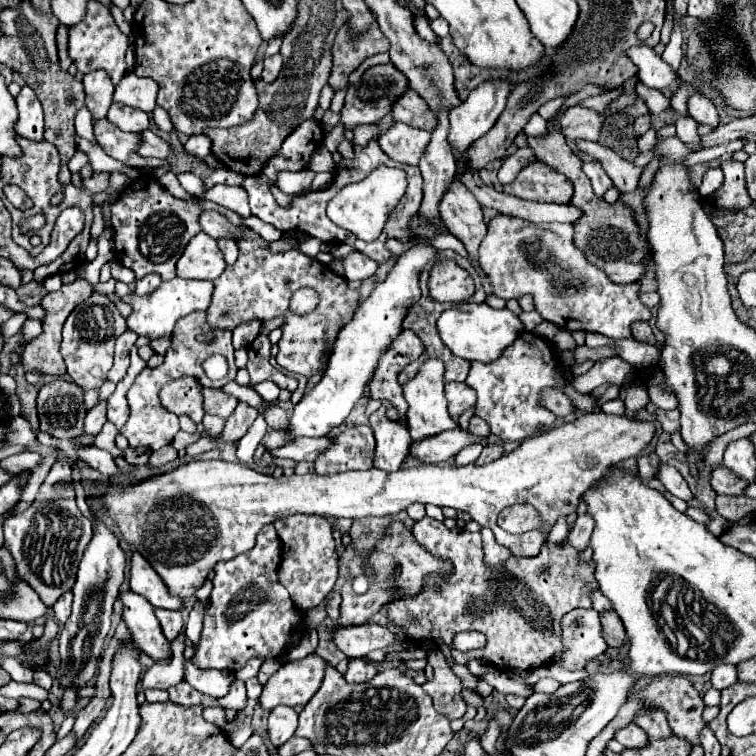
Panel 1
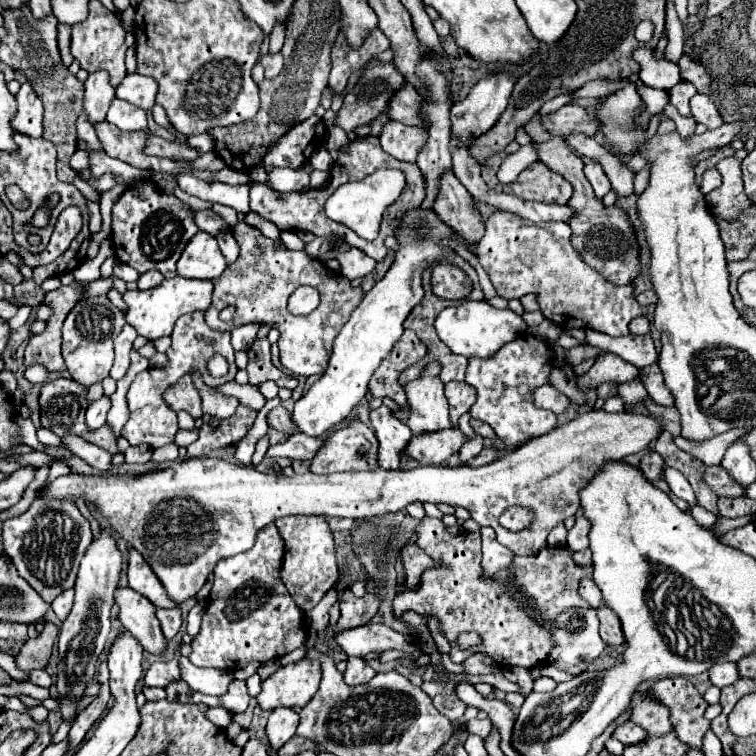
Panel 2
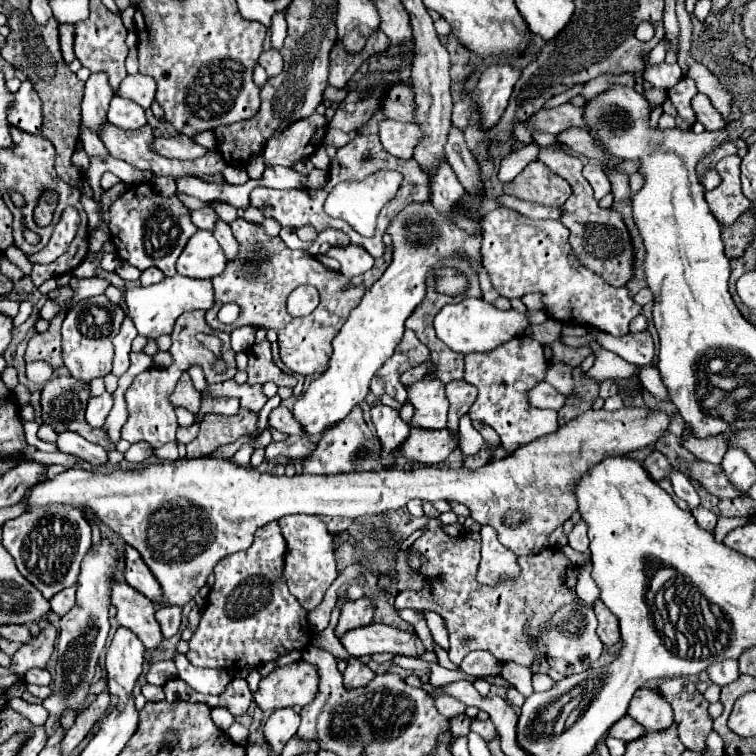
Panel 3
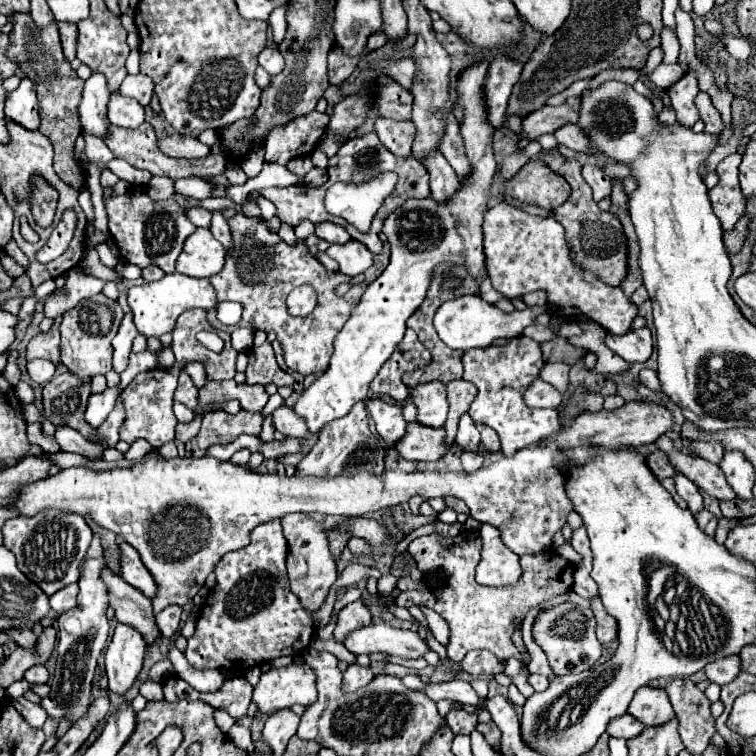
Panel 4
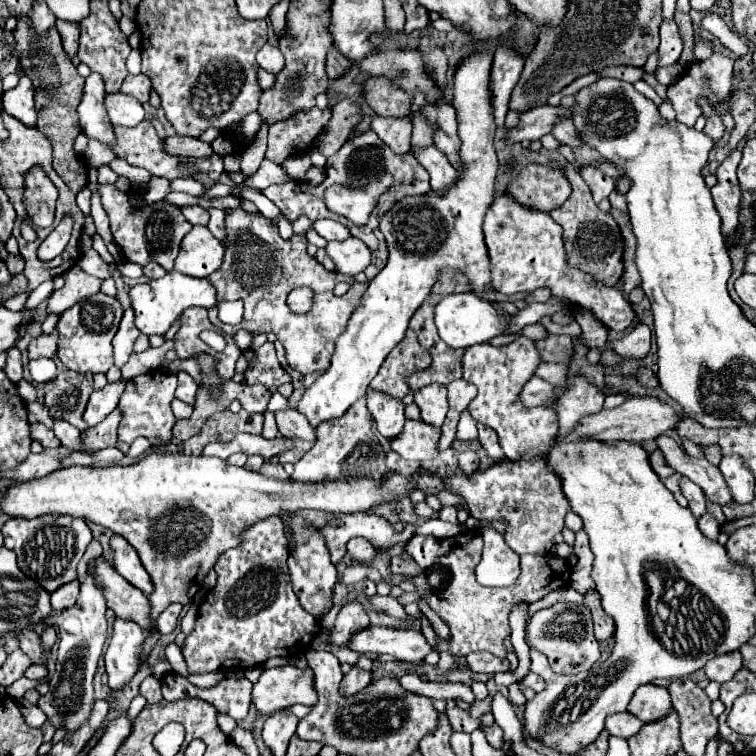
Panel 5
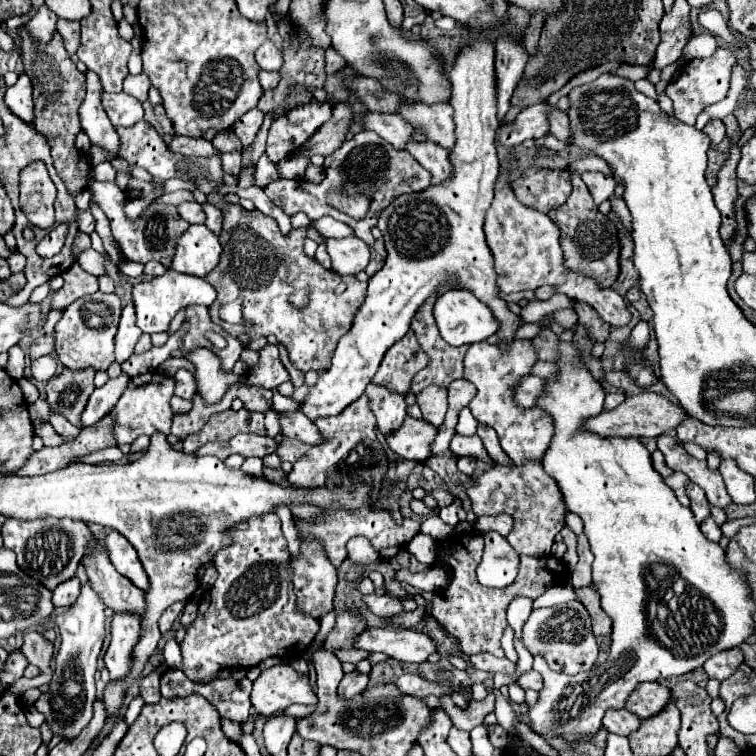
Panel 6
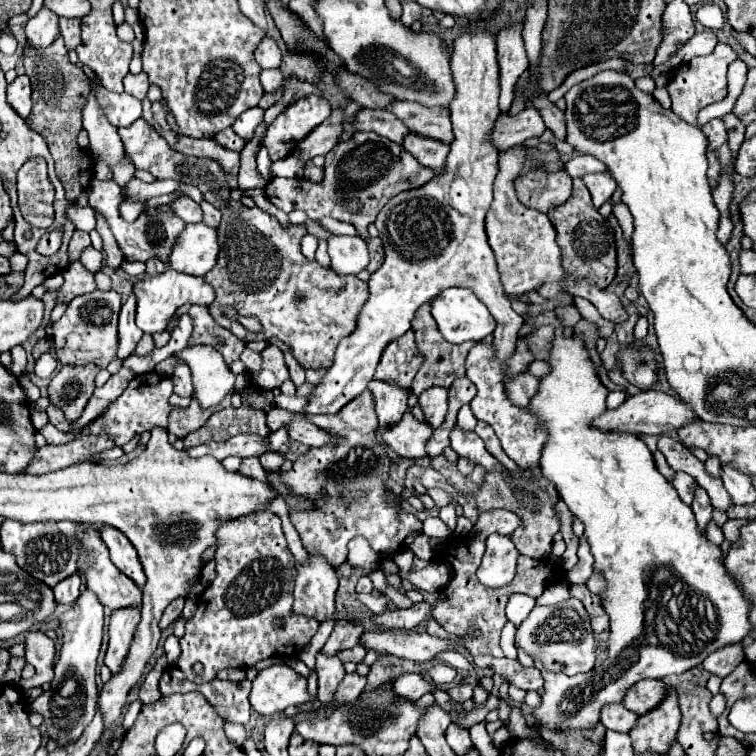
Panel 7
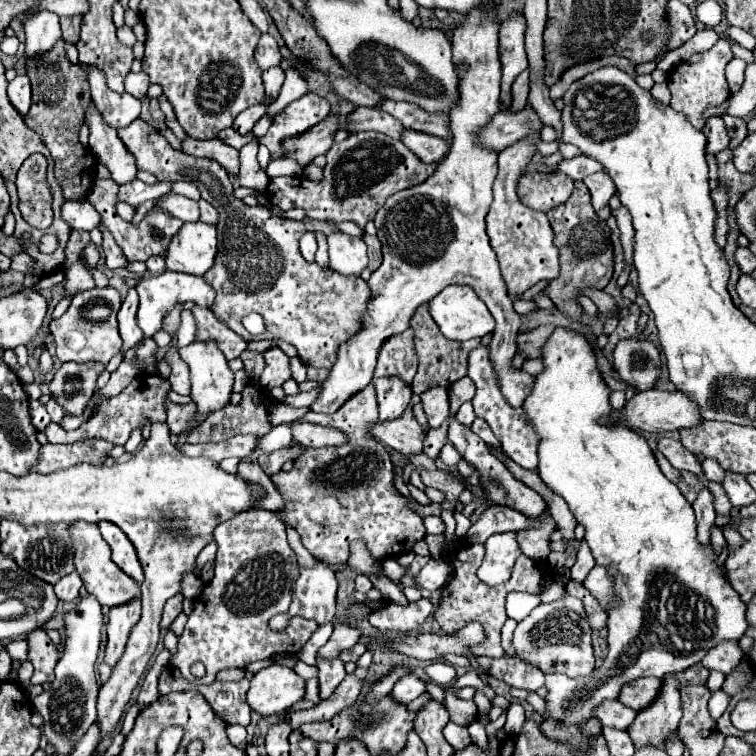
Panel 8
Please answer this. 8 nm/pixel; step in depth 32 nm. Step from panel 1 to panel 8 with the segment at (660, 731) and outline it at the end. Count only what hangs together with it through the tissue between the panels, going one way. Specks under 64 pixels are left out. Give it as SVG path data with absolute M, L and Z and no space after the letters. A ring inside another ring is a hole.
M640 678L632 684L626 684L620 692L620 702L632 710L642 710L646 704L654 702L654 696L658 696L658 688L662 688L662 680L658 678Z

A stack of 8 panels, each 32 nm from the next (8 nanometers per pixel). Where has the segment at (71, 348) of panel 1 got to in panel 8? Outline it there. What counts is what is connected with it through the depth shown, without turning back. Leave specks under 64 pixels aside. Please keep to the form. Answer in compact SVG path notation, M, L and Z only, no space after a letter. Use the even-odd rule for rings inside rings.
M112 286L92 288L76 294L64 316L60 320L50 322L50 332L56 342L56 358L60 362L78 362L78 364L100 362L106 366L122 346L122 338L118 334L118 322L116 322L120 302L122 302L120 294Z

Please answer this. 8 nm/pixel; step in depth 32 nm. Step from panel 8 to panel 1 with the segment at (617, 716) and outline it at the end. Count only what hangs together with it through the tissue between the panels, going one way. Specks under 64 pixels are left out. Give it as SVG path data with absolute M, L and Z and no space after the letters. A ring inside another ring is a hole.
M630 724L622 730L618 730L616 740L622 742L626 748L646 748L650 744L646 732L642 732L642 728L638 728L636 724Z

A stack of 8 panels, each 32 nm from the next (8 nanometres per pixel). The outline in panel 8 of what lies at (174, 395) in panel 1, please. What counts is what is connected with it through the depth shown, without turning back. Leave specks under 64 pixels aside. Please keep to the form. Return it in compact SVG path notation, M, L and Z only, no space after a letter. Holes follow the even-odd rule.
M170 350L166 360L170 362L172 366L172 374L170 374L170 382L172 382L172 390L182 394L182 396L188 396L190 394L190 374L188 374L188 366L186 362L178 356L176 350Z

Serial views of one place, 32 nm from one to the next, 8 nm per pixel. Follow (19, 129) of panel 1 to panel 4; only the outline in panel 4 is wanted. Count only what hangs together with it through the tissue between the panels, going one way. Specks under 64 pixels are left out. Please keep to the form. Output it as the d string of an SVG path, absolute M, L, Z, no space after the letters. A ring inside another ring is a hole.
M24 78L18 90L8 94L6 118L20 124L26 130L38 130L40 126L40 106L34 92L34 84Z

